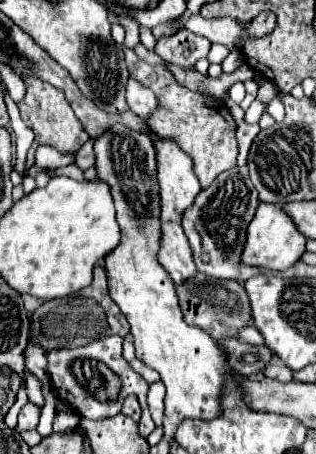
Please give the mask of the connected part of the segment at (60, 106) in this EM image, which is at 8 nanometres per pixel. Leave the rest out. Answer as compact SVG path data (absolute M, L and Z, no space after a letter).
M33 75L23 81L27 87L27 93L25 93L23 101L17 103L17 107L21 111L21 119L25 121L25 125L35 133L35 141L33 141L33 147L29 149L29 157L25 163L25 173L27 173L31 169L31 165L35 163L35 151L39 145L49 145L49 147L57 149L59 153L77 153L81 149L81 145L89 139L89 135L85 133L81 121L75 117L75 113L73 113L71 105L67 103L61 89L57 89L51 83L41 81Z

